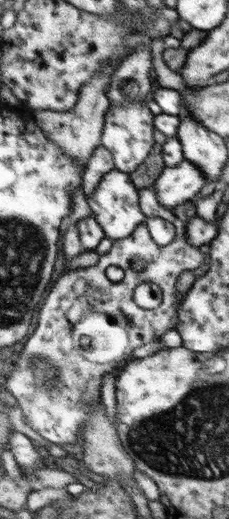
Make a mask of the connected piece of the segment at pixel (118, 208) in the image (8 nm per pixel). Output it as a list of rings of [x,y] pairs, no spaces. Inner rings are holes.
[[[117,169],[109,171],[97,185],[97,191],[87,197],[93,209],[93,215],[101,226],[105,237],[112,240],[125,239],[140,223],[145,222],[147,216],[140,208],[139,189],[133,184],[130,175]]]

